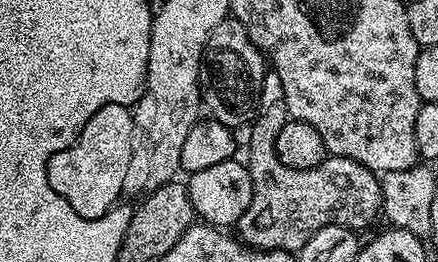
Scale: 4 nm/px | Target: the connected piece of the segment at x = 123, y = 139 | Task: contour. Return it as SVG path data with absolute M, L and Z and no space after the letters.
M124 103L103 104L96 114L88 117L78 139L48 157L47 186L56 196L62 197L80 219L102 219L106 212L112 211L114 203L126 189L136 135L134 115Z

